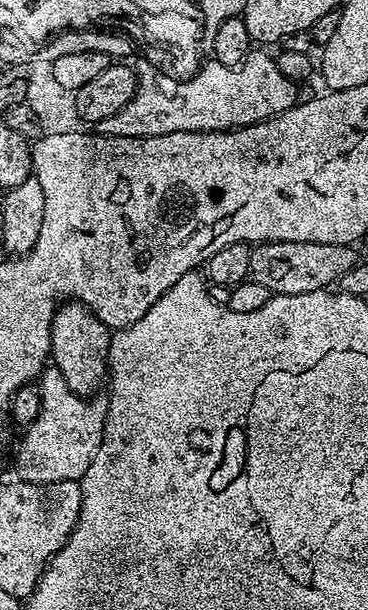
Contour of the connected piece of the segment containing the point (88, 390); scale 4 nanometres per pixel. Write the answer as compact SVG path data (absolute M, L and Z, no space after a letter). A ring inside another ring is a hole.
M77 303L59 304L50 324L50 357L53 368L64 375L64 383L68 383L71 391L79 399L89 398L103 388L108 377L110 360L110 335L112 330L85 305Z

